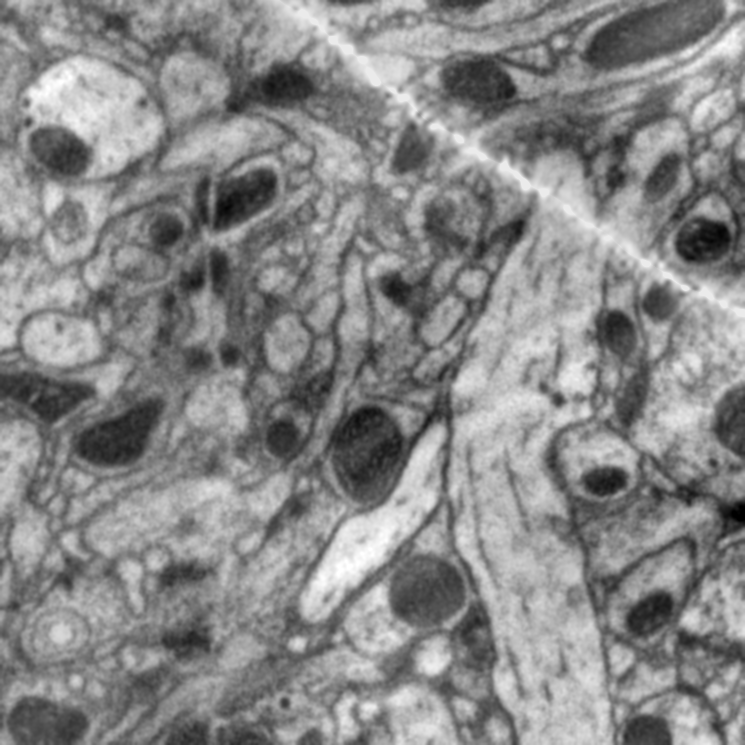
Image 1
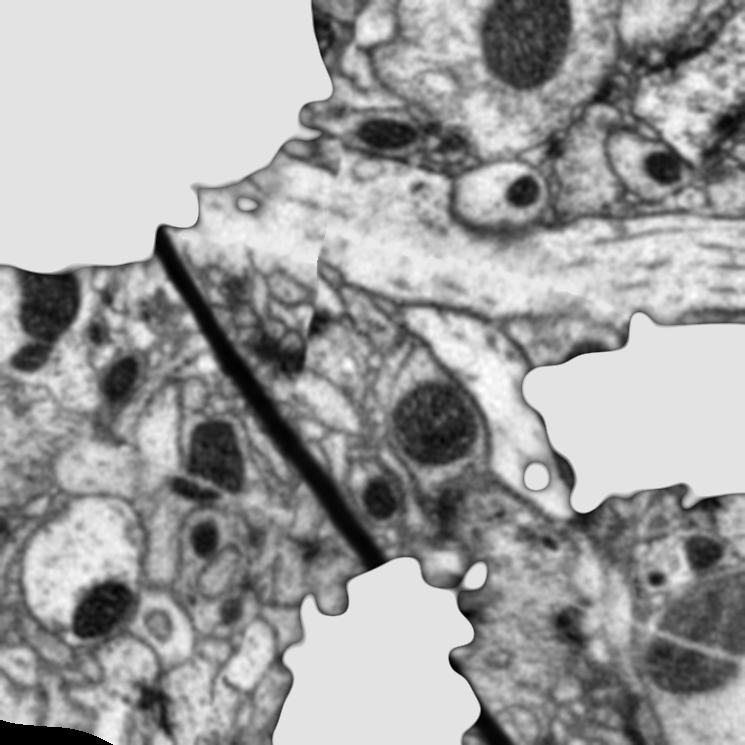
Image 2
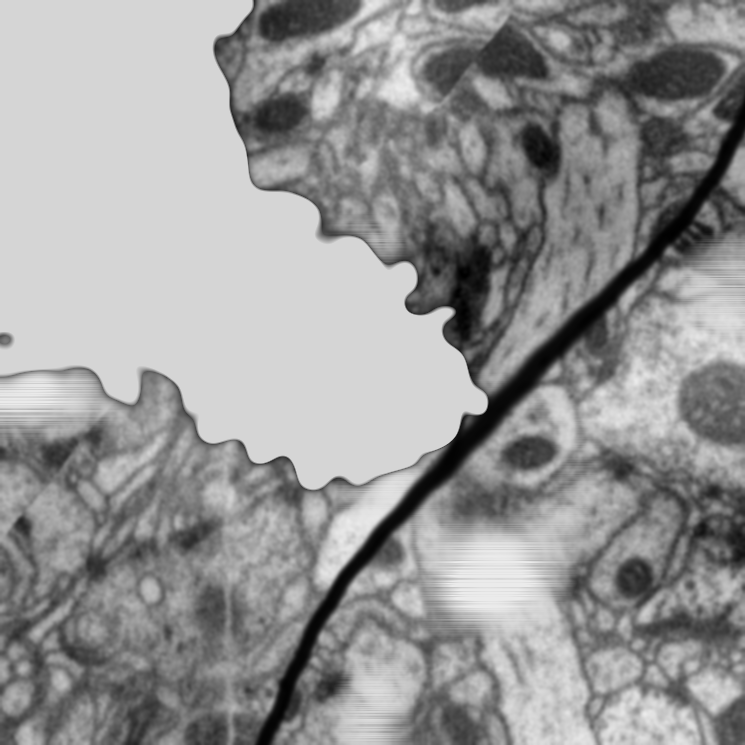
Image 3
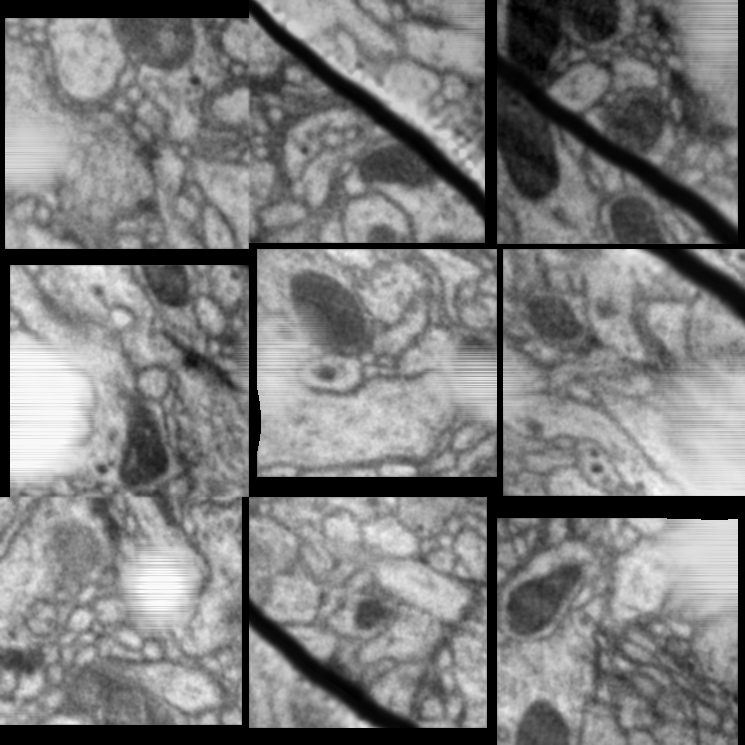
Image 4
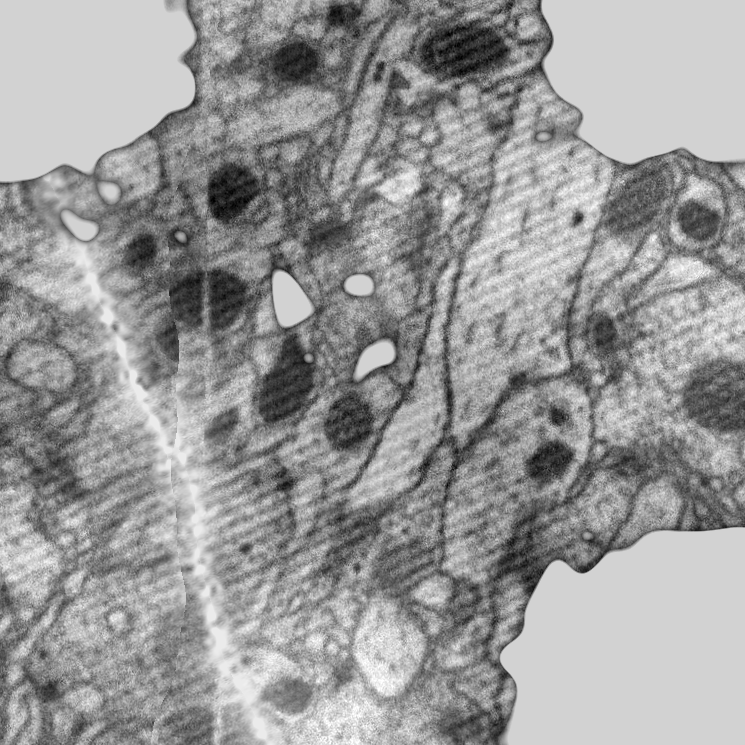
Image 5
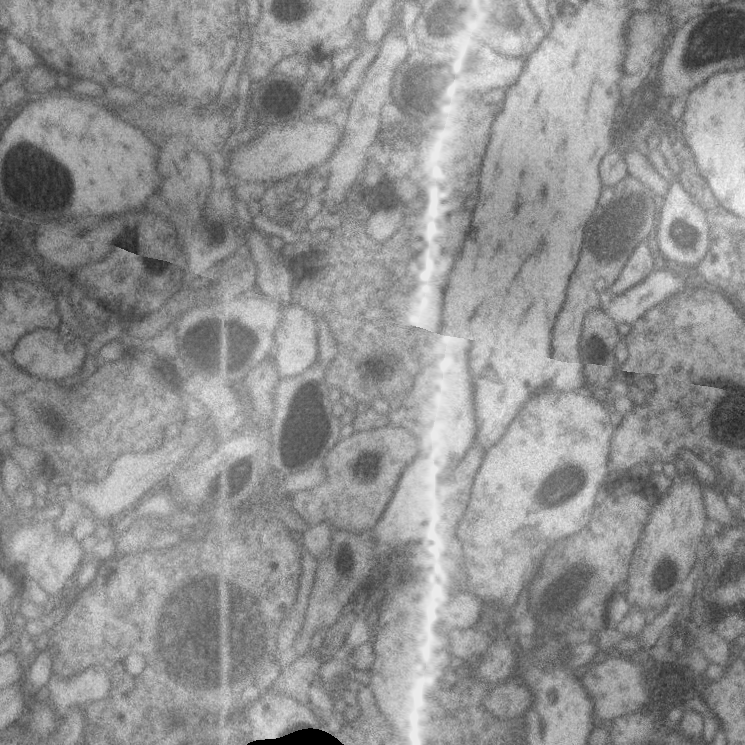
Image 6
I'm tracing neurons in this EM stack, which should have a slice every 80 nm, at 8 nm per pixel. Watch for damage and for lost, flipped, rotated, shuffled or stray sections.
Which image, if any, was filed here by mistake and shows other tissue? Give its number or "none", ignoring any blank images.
4

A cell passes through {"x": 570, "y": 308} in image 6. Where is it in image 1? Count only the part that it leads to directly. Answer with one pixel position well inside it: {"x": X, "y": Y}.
{"x": 657, "y": 171}

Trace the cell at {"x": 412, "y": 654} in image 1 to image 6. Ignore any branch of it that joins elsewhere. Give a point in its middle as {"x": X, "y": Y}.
{"x": 464, "y": 611}

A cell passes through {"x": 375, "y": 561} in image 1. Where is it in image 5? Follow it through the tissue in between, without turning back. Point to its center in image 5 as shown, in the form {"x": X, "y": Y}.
{"x": 417, "y": 428}

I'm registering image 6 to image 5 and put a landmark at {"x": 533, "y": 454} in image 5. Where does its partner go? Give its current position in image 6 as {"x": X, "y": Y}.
{"x": 553, "y": 476}

